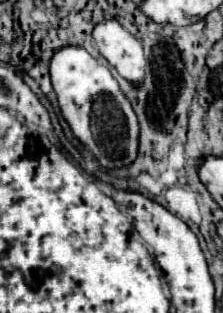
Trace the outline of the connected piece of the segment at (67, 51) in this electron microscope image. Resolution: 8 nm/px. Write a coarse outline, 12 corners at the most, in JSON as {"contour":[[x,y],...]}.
{"contour":[[84,47],[52,55],[74,135],[104,167],[130,165],[138,121]]}

